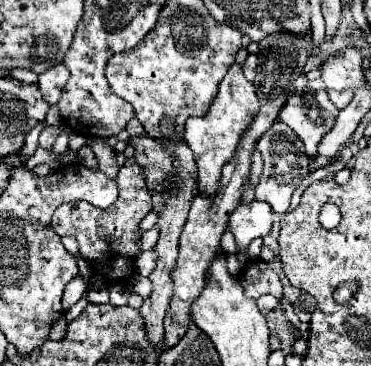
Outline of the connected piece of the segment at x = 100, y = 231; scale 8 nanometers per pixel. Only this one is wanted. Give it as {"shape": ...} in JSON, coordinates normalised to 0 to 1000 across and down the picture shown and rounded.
{"shape":[[[369,448],[332,454],[321,464],[315,514],[321,541],[305,563],[267,574],[229,552],[181,552],[154,568],[137,612],[159,645],[197,645],[213,661],[218,705],[240,716],[251,749],[261,749],[267,765],[278,765],[283,776],[342,781],[364,754],[364,710],[369,699],[380,699],[375,607],[407,579],[407,536],[385,481],[385,459],[375,459]]]}

